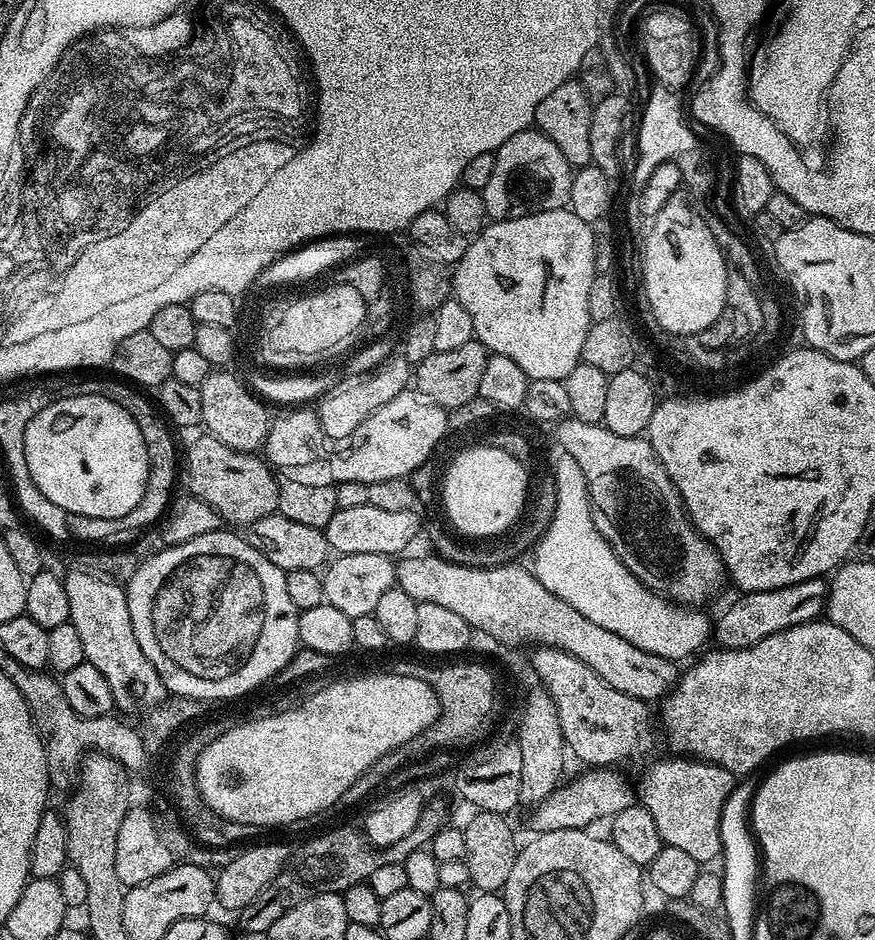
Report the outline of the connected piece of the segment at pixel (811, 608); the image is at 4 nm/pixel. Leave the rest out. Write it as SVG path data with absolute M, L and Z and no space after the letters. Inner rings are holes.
M817 578L778 590L746 592L737 597L720 617L715 617L714 640L720 648L749 648L770 634L817 619L826 608L828 584Z

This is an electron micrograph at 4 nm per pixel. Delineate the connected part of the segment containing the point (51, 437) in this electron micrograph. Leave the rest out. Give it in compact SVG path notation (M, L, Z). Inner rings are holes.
M81 391L75 396L61 396L53 400L30 418L30 426L26 426L24 435L24 449L26 466L30 470L30 478L34 478L34 486L38 486L38 490L42 490L54 506L62 506L64 512L72 508L72 512L87 516L121 516L130 514L133 506L145 503L150 487L142 430L130 413L110 398L99 396L96 392Z

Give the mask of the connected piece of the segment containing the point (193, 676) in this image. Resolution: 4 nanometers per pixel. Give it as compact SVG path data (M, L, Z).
M217 530L210 534L202 534L198 538L190 538L188 542L182 542L178 546L170 546L161 552L154 552L150 556L143 557L137 563L134 570L134 578L130 578L126 585L128 605L130 606L130 622L134 626L134 638L138 638L138 646L142 646L142 654L150 658L150 666L158 670L165 689L173 697L188 697L190 699L206 700L236 700L255 688L260 688L268 679L278 677L280 671L295 658L301 647L298 634L298 618L300 612L290 602L290 594L286 591L286 573L281 568L274 566L270 558L266 558L254 546L250 546L243 535L235 536L232 532Z

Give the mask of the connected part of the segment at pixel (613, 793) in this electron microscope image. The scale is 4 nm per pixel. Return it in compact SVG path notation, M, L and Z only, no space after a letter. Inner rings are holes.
M612 766L603 768L589 767L581 776L573 778L569 784L561 783L551 796L548 796L536 807L531 809L528 824L533 833L549 832L550 830L566 830L567 828L587 829L588 824L595 820L611 818L619 811L625 810L634 802L634 788L624 781L624 776Z

